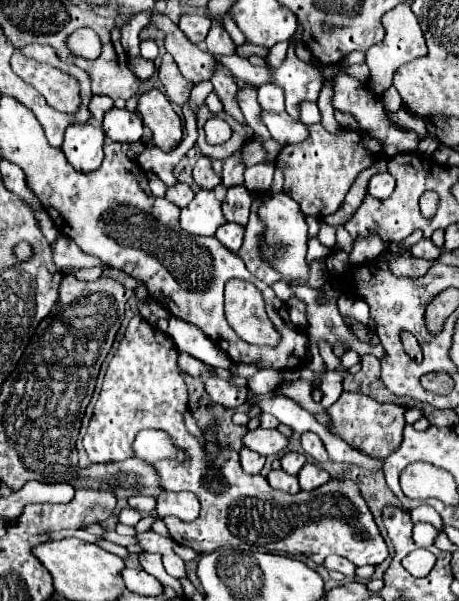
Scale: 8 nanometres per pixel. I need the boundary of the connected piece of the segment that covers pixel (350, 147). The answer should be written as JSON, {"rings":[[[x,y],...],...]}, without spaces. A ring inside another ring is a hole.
{"rings":[[[308,125],[310,135],[296,145],[282,147],[278,167],[284,169],[284,193],[288,193],[306,215],[326,217],[340,209],[356,177],[382,157],[382,143],[366,131],[346,131],[332,135],[322,125]]]}

